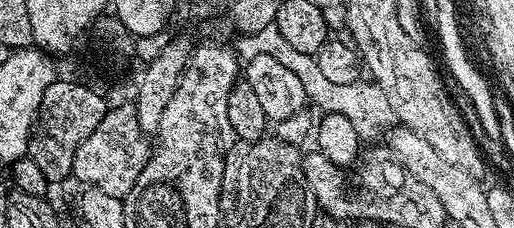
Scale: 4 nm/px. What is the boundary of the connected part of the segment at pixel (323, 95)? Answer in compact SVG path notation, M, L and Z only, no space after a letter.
M274 24L259 27L250 35L239 36L236 41L234 51L243 62L247 63L253 57L264 55L275 57L280 65L291 69L292 73L299 78L301 85L304 86L307 100L312 105L314 103L325 114L347 117L361 140L366 141L366 138L374 133L382 130L385 132L395 126L397 119L394 110L388 102L388 95L384 93L378 83L370 79L361 79L352 84L334 84L331 80L325 79L317 58L310 54L297 52L281 36L278 27Z

